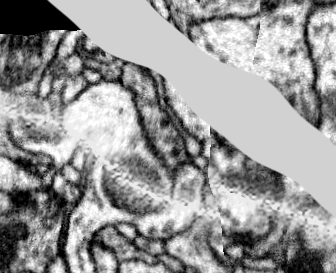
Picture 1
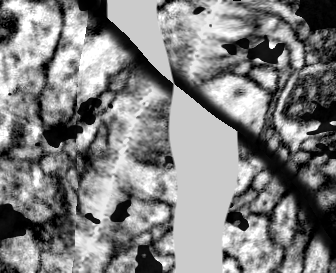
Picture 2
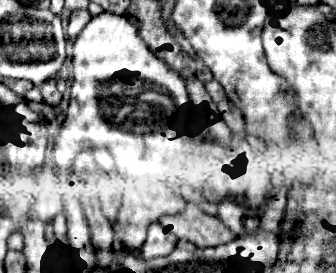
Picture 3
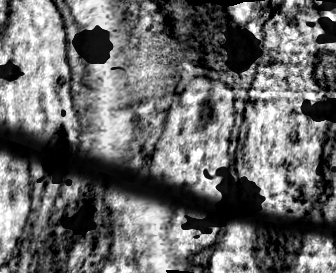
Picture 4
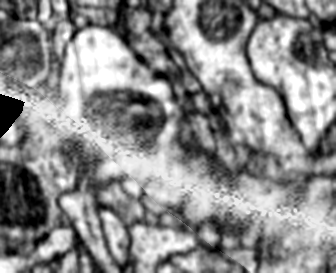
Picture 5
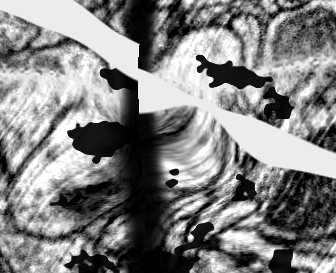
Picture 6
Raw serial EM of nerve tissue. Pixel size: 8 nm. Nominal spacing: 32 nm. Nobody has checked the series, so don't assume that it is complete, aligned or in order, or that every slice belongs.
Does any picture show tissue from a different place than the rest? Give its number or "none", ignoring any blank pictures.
4

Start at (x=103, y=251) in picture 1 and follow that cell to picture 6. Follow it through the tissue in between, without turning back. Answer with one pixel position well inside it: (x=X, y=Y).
(x=173, y=238)

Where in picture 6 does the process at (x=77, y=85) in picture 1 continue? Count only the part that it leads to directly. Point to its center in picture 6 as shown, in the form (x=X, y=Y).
(x=247, y=28)

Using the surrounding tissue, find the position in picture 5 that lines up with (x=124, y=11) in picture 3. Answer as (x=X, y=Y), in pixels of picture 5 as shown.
(x=111, y=22)

